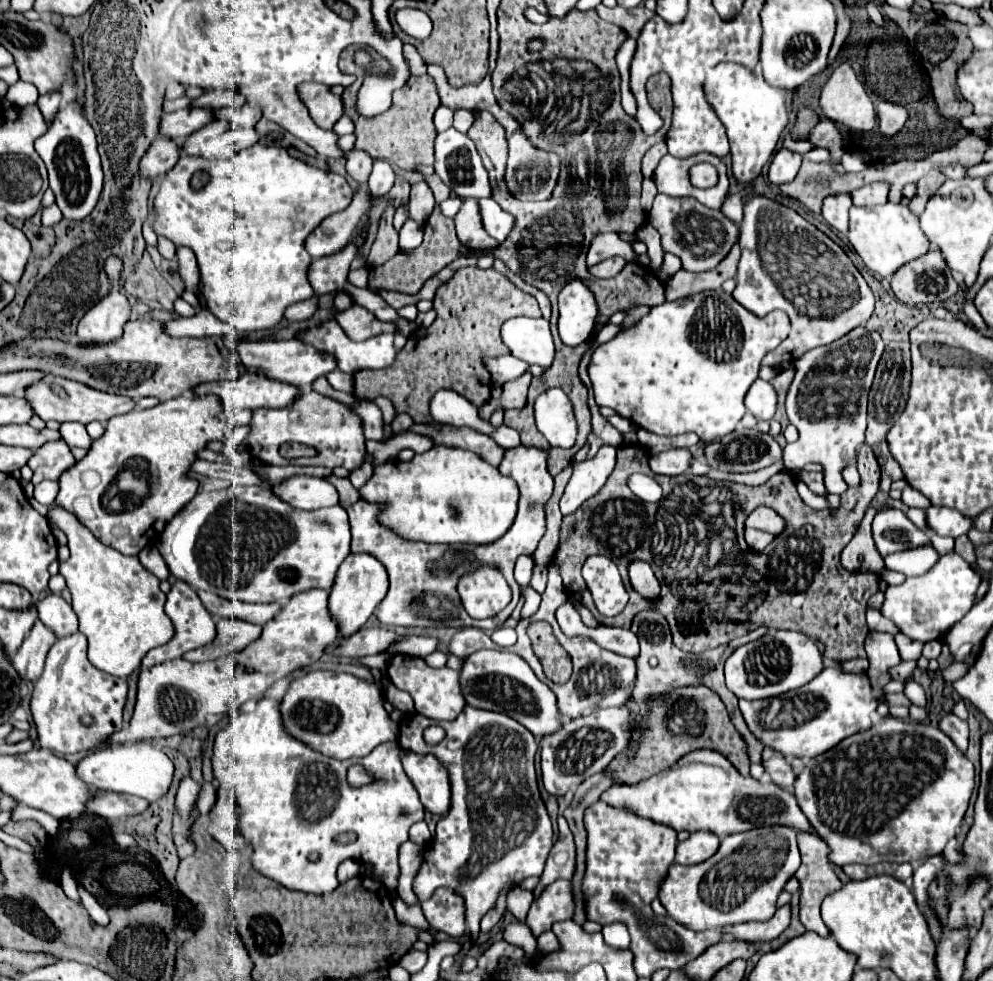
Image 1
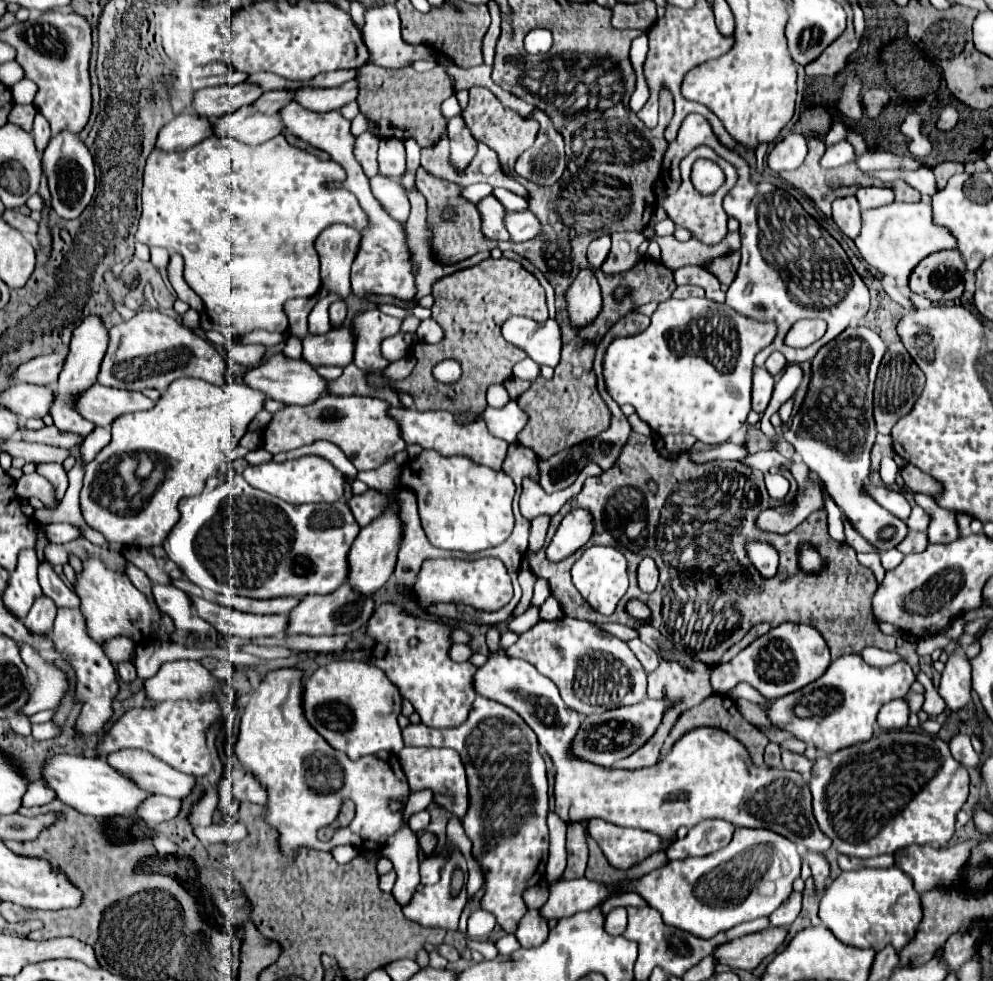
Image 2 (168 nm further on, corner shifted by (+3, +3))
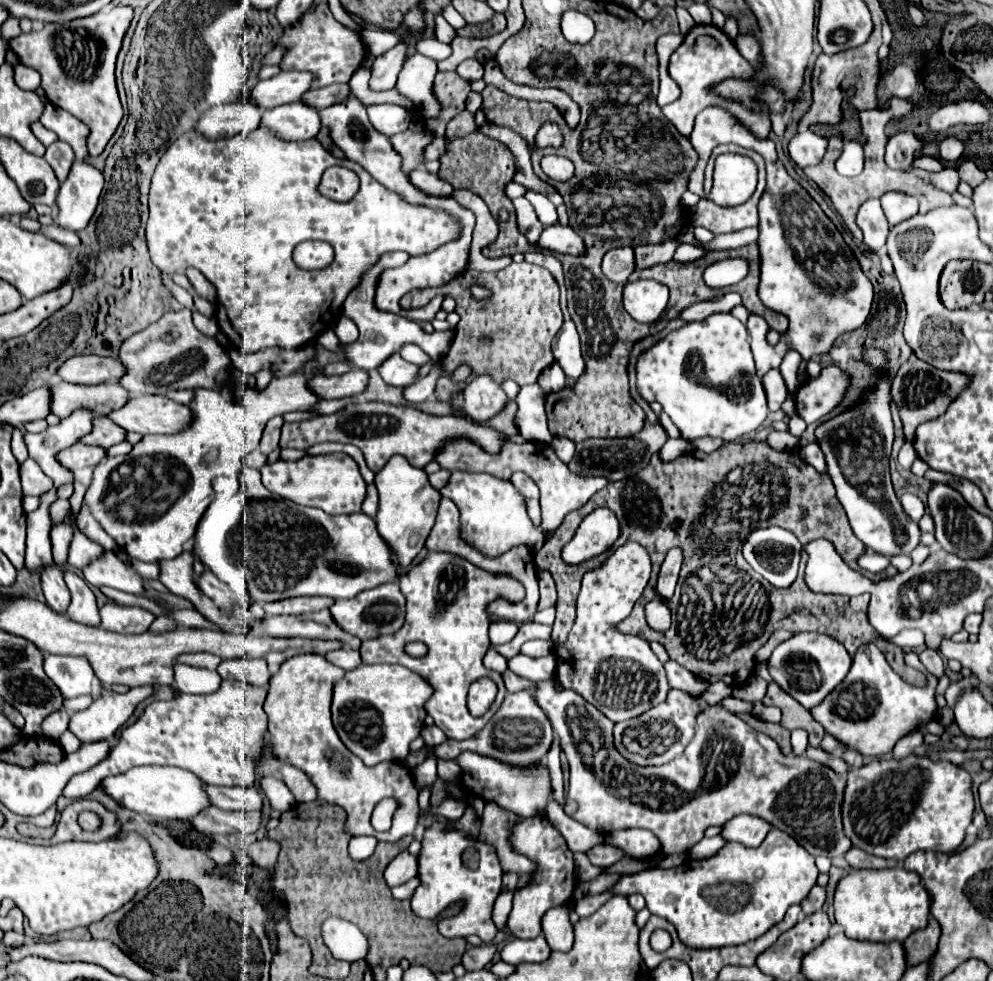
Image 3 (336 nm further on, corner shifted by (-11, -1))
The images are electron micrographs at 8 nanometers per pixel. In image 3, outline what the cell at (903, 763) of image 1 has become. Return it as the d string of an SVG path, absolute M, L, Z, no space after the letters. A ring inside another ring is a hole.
M916 757L916 767L910 771L886 771L882 773L882 763L872 761L860 769L848 769L844 801L842 801L842 823L844 833L854 847L884 859L904 861L910 853L920 849L934 849L942 853L956 851L964 837L966 827L972 823L974 813L974 793L972 777L962 767L950 761L932 761L928 757Z

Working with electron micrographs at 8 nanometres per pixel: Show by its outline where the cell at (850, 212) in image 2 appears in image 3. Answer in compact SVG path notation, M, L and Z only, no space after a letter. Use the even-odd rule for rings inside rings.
M868 199L866 203L860 205L858 217L856 217L858 227L864 233L864 243L870 249L880 249L886 243L886 235L888 235L888 221L884 217L884 211L880 207L878 199Z

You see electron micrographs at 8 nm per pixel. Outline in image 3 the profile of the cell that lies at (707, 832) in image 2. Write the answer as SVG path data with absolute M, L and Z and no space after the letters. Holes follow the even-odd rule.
M738 815L722 825L720 837L726 843L736 841L736 843L744 843L744 847L758 847L768 831L770 827L768 823L764 823L764 819L756 819L752 815Z

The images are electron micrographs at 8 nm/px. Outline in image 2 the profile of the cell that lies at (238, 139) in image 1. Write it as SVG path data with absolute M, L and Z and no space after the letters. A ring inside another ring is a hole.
M240 107L214 123L214 135L236 137L248 145L258 145L278 137L284 129L286 125L282 123L280 113L262 113L254 107Z

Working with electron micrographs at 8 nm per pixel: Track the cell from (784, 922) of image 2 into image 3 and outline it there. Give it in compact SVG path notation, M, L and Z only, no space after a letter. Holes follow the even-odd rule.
M814 885L814 887L812 887L812 891L808 893L808 897L800 903L802 913L804 913L804 915L812 915L812 913L820 911L820 909L822 909L822 905L824 905L824 899L826 899L826 891L824 891L824 887Z

